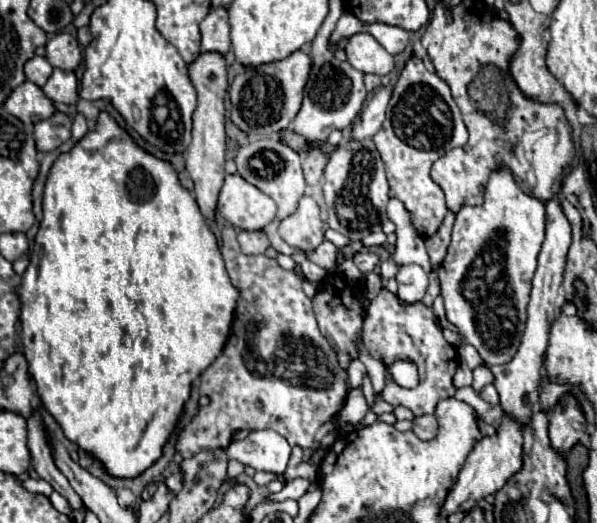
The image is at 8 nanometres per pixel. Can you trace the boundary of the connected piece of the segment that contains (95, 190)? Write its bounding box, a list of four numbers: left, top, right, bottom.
[19,112,237,478]

